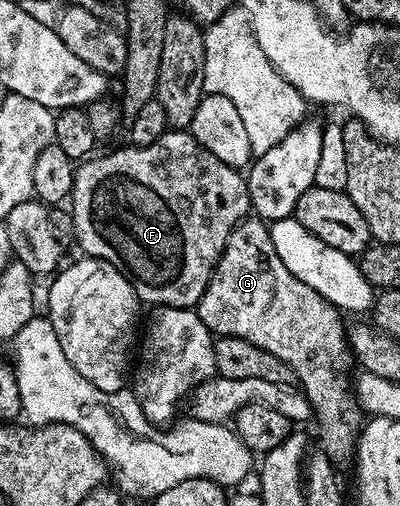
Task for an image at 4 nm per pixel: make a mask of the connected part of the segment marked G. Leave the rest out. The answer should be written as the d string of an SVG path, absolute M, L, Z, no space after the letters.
M244 219L235 226L225 243L223 253L211 272L209 283L201 295L197 306L201 323L220 337L245 339L284 361L294 371L298 384L311 404L314 420L319 420L319 441L321 452L331 464L342 467L355 455L355 442L365 424L365 414L359 407L359 400L349 388L349 377L343 372L353 365L351 347L347 344L347 329L341 318L340 310L330 305L309 283L301 283L277 255L273 247L268 222L258 219Z

